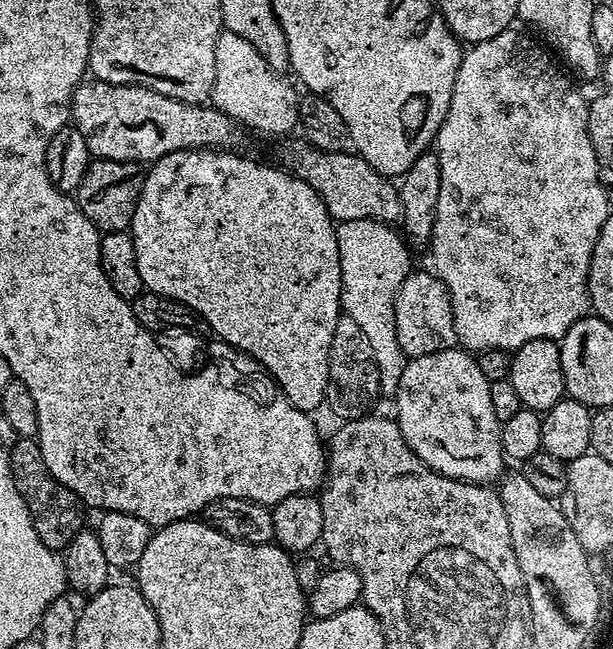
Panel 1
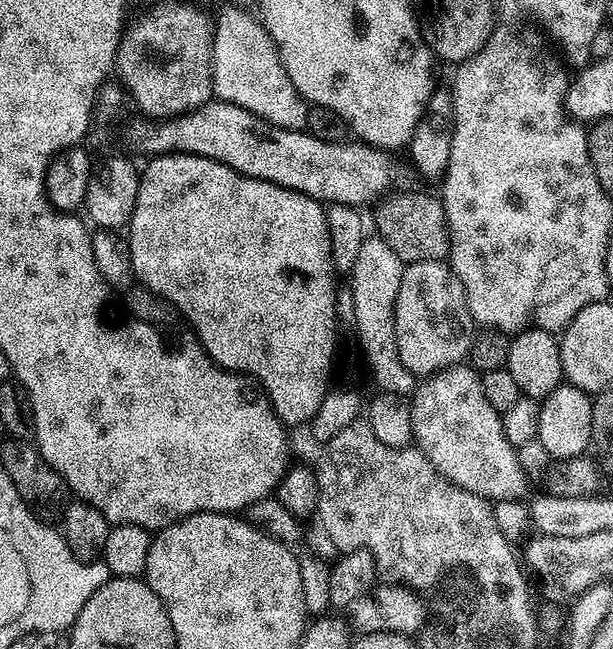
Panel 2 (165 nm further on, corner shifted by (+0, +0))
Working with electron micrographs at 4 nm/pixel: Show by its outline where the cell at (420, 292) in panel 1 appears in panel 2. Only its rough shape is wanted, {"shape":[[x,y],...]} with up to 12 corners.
{"shape":[[444,260],[404,265],[402,366],[418,378],[467,361],[474,321]]}

